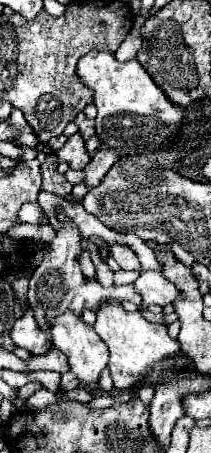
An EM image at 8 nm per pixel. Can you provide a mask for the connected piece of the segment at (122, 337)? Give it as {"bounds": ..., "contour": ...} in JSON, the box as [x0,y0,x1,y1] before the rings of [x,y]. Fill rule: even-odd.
{"bounds":[95,304,185,392],"contour":[[[105,304],[97,310],[95,332],[101,336],[101,340],[109,348],[109,354],[111,354],[109,370],[113,378],[113,388],[117,392],[125,392],[125,390],[137,392],[137,388],[145,384],[145,378],[155,364],[167,358],[185,356],[181,352],[181,342],[173,340],[167,334],[167,326],[147,322],[139,312],[125,312],[121,304]]]}

